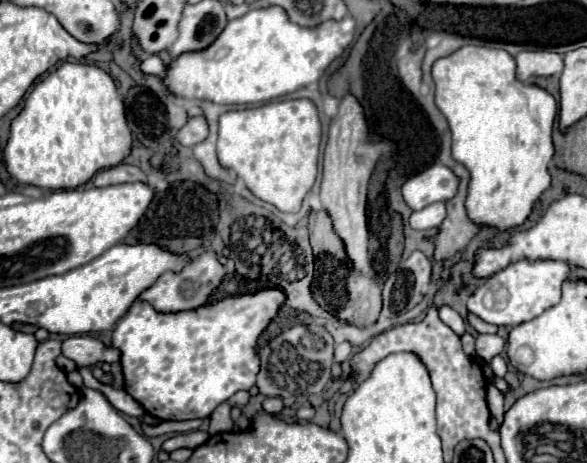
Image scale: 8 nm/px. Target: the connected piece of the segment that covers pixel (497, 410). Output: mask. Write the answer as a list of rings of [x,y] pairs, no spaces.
[[[491,384],[487,387],[486,399],[491,415],[497,419],[497,431],[499,431],[505,413],[504,396],[494,385]]]

